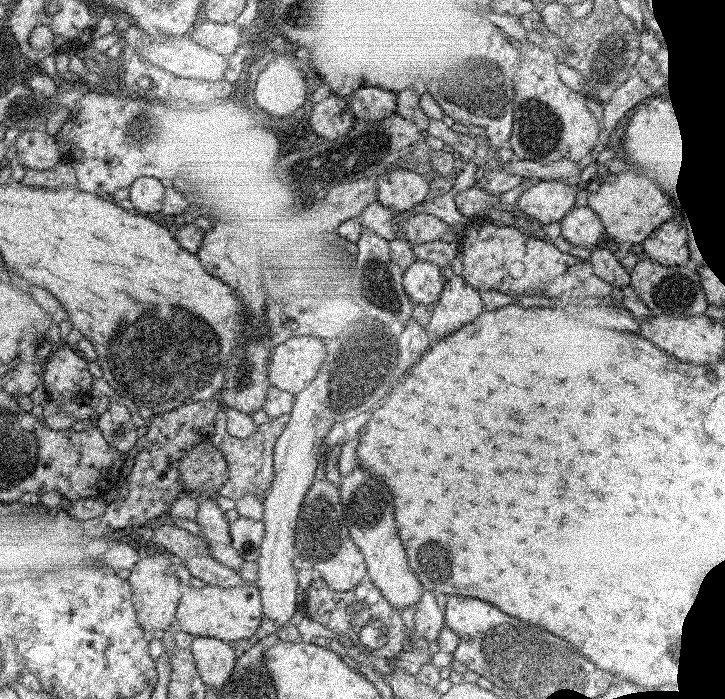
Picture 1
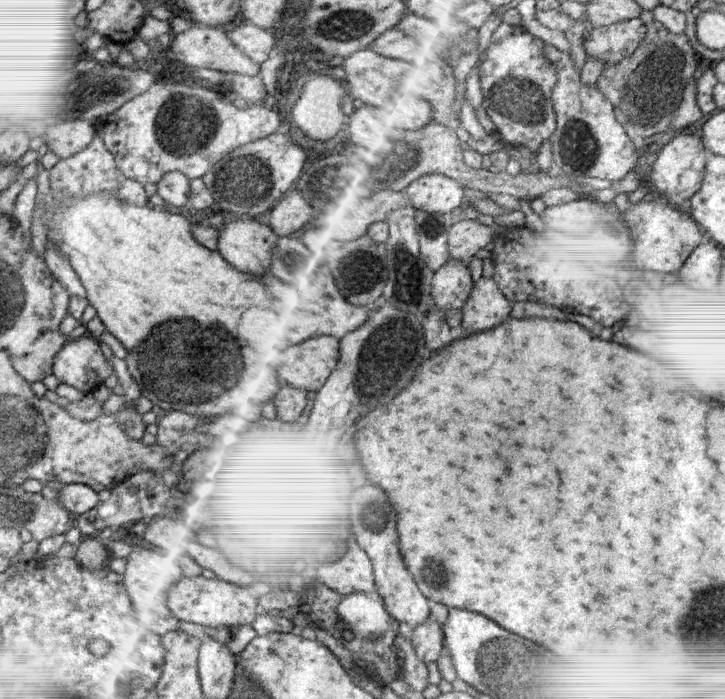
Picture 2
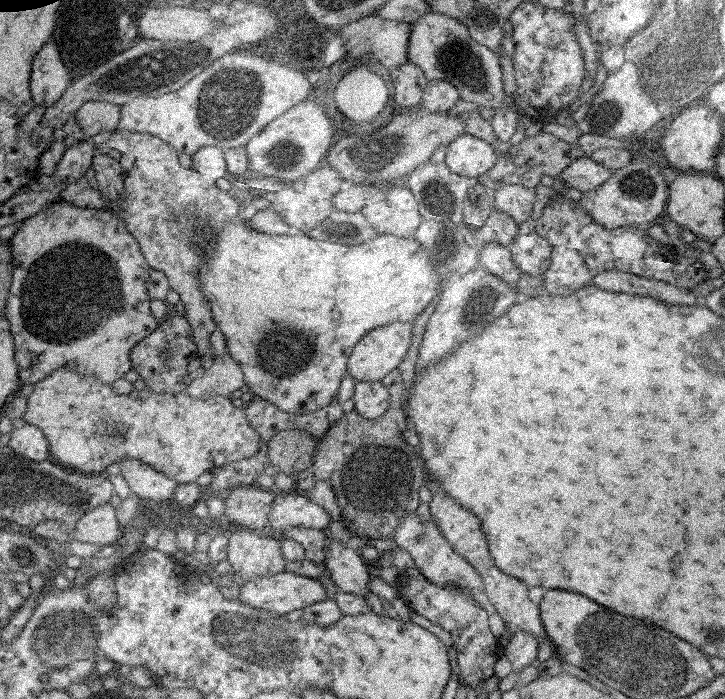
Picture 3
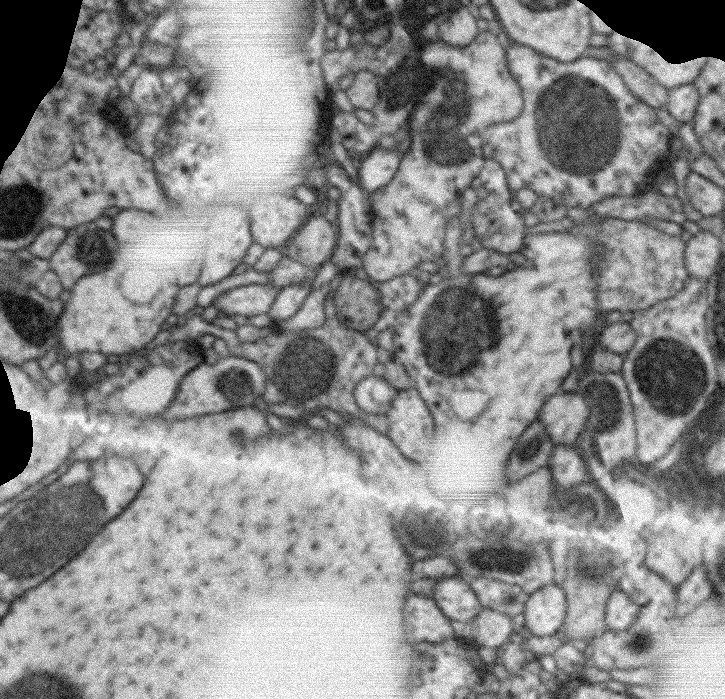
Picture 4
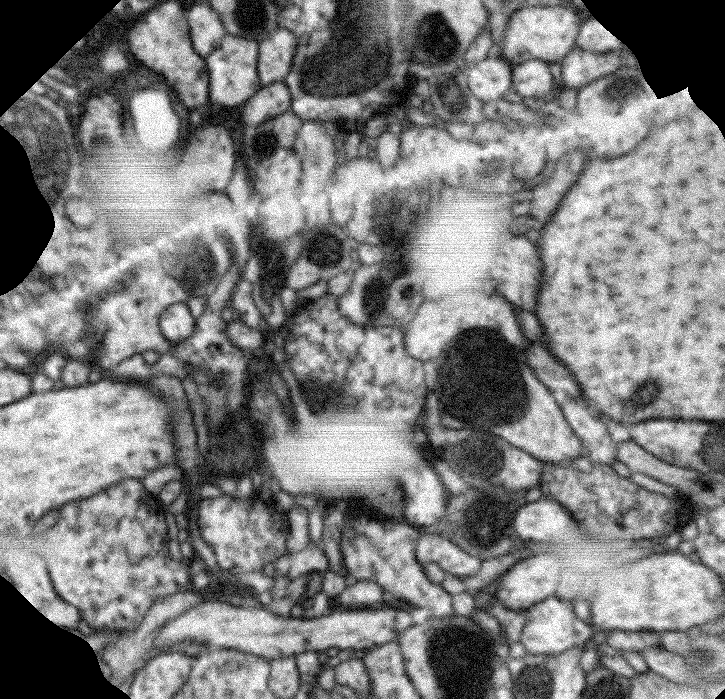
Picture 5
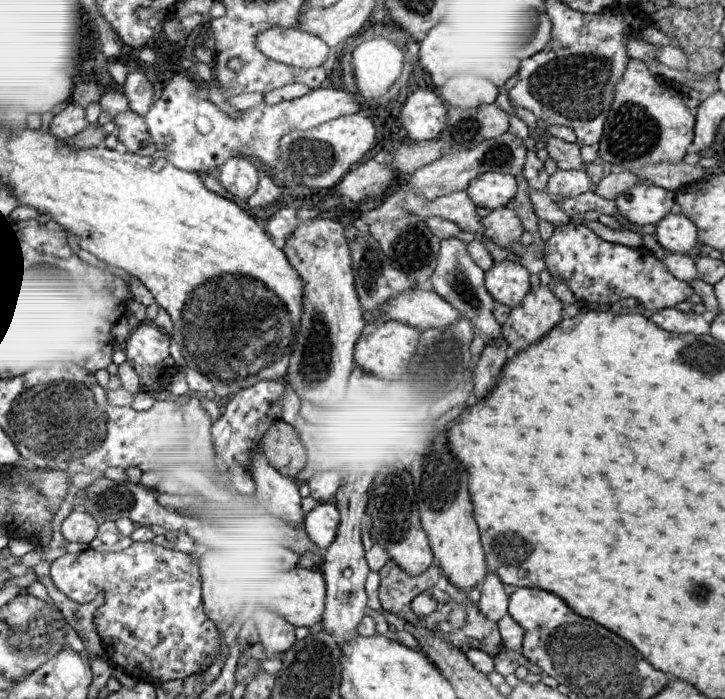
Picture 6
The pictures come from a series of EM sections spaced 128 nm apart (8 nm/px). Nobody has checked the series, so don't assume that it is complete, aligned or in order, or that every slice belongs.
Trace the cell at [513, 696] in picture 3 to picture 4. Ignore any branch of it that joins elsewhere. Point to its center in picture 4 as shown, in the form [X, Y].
[17, 389]

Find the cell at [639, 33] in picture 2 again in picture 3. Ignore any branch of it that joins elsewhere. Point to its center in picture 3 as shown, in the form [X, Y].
[613, 15]

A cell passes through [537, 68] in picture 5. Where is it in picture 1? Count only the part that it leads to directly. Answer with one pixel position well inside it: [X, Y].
[581, 226]

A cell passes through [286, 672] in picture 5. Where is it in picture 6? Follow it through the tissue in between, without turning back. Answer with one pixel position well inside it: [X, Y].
[79, 529]

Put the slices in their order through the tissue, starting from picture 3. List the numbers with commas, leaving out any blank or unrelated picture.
3, 4, 2, 1, 6, 5

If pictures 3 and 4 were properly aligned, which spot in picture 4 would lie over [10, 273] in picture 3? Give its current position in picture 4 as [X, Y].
[620, 81]

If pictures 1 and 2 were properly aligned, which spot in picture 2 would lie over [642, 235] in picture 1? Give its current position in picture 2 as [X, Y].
[674, 264]

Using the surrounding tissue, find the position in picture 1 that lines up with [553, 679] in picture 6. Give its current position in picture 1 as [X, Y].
[490, 683]

